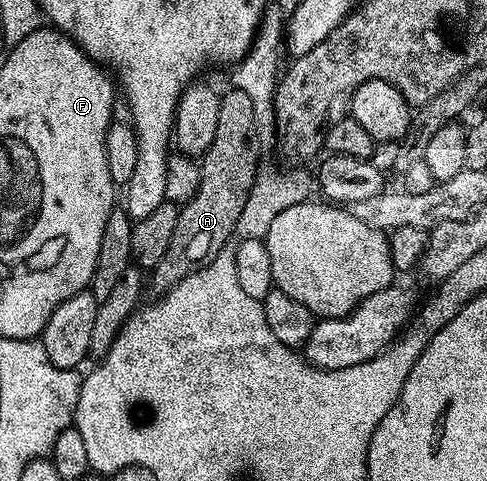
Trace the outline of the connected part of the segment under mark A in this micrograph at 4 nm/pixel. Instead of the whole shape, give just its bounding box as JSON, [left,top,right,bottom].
[150,89,262,296]

